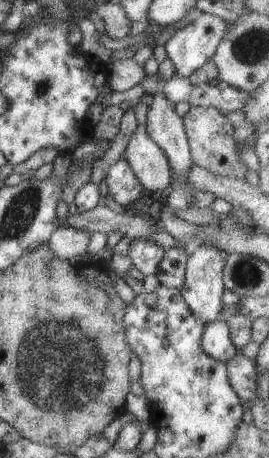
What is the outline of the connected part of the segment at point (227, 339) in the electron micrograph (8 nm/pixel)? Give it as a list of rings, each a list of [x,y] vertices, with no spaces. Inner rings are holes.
[[[225,320],[208,322],[203,328],[201,342],[204,352],[218,362],[228,362],[239,352],[232,342],[230,328]]]

